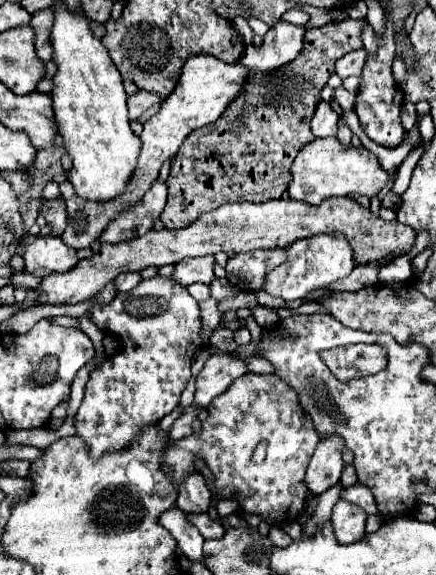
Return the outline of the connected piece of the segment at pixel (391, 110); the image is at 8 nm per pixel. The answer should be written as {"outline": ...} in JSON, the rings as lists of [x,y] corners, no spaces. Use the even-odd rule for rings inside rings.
{"outline":[[[386,19],[386,35],[382,39],[378,39],[378,53],[376,55],[368,55],[364,71],[362,71],[362,81],[356,93],[356,115],[360,119],[360,127],[362,131],[376,141],[378,145],[384,147],[398,147],[402,143],[404,137],[404,127],[400,125],[400,107],[404,101],[404,95],[400,91],[400,87],[394,83],[392,79],[392,61],[394,61],[394,31],[392,31],[392,23],[388,23]]]}

